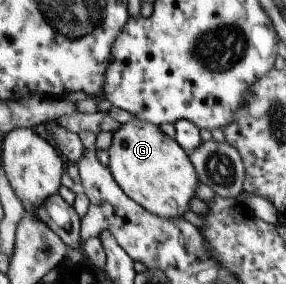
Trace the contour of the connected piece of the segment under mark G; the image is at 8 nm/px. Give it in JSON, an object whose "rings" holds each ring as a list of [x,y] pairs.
{"rings":[[[137,117],[119,125],[111,134],[111,142],[106,150],[106,167],[117,186],[133,202],[155,216],[182,217],[199,182],[188,155],[176,140],[161,132],[158,126]]]}

